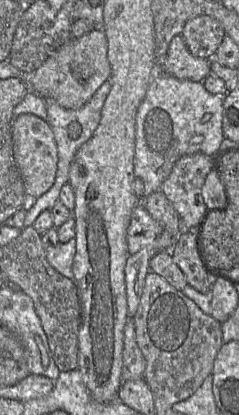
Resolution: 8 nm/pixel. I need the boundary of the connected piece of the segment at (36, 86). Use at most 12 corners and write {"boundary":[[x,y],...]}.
{"boundary":[[102,29],[26,75],[28,91],[80,109],[110,77]]}

